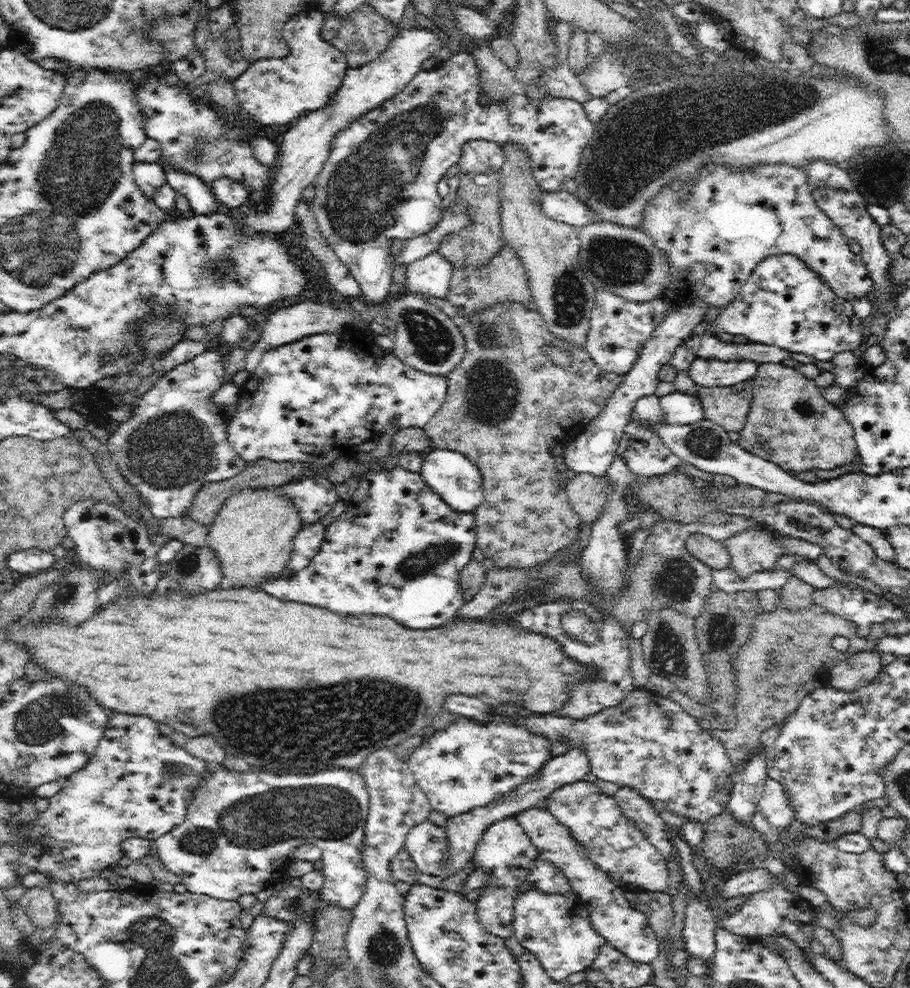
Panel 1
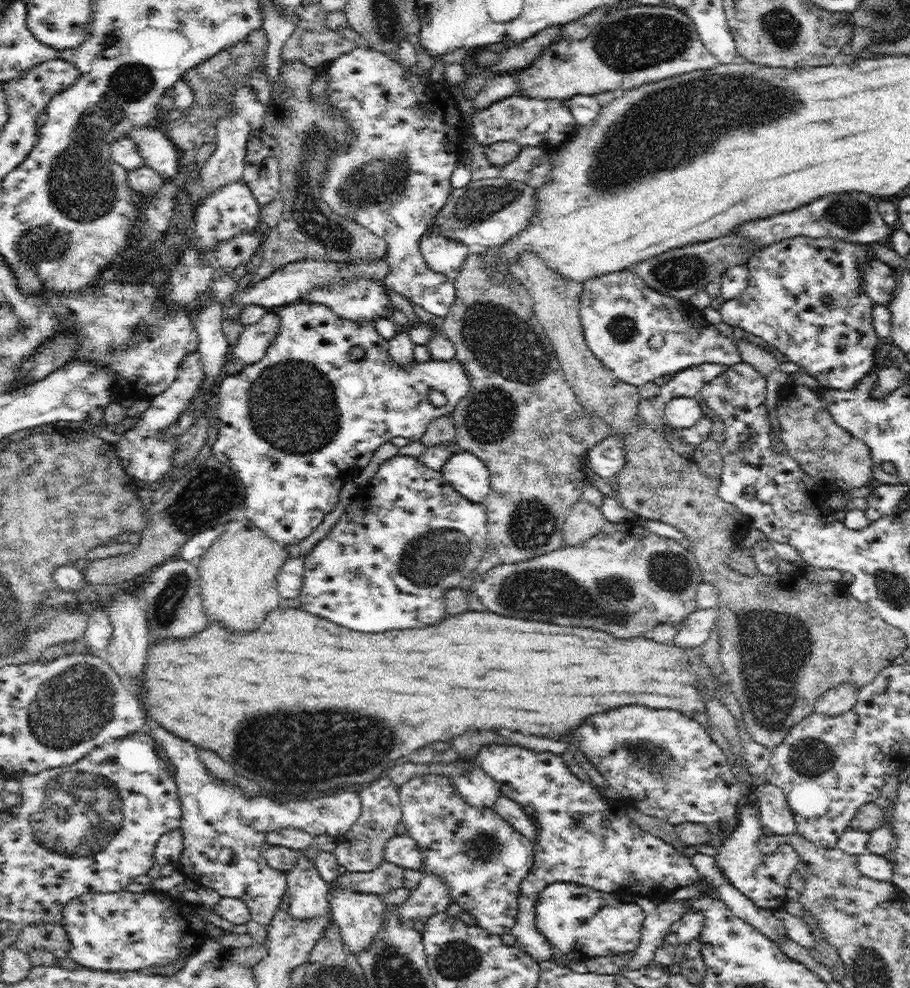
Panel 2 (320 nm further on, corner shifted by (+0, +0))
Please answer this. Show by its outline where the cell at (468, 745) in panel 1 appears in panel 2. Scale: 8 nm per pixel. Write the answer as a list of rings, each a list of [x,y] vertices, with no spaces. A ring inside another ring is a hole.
[[[477,765],[463,775],[450,776],[450,782],[454,783],[456,791],[466,800],[466,803],[474,807],[492,807],[501,795],[496,780]]]

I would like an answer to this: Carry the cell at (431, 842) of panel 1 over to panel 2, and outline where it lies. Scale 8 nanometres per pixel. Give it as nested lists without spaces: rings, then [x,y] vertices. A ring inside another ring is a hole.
[[[404,835],[392,836],[384,848],[384,857],[388,863],[396,864],[402,869],[422,869],[422,851],[413,839]]]

